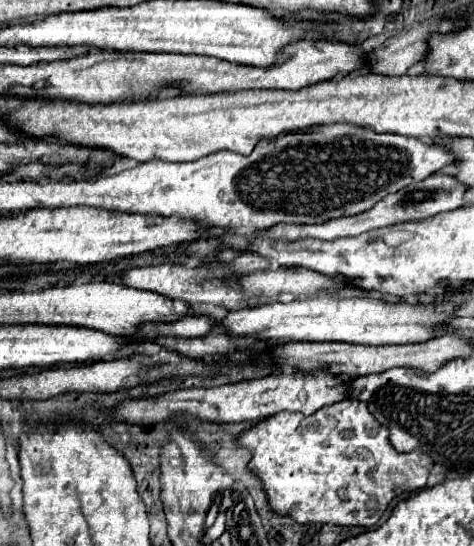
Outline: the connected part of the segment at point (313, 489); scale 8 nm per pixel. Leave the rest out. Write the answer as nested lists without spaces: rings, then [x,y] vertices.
[[[345,399],[341,403],[319,409],[305,417],[301,413],[277,413],[239,435],[239,443],[253,451],[249,469],[263,481],[269,505],[279,515],[289,515],[297,523],[333,523],[373,527],[389,503],[403,495],[425,487],[433,459],[423,451],[397,453],[389,441],[389,431],[367,409],[367,403]]]

